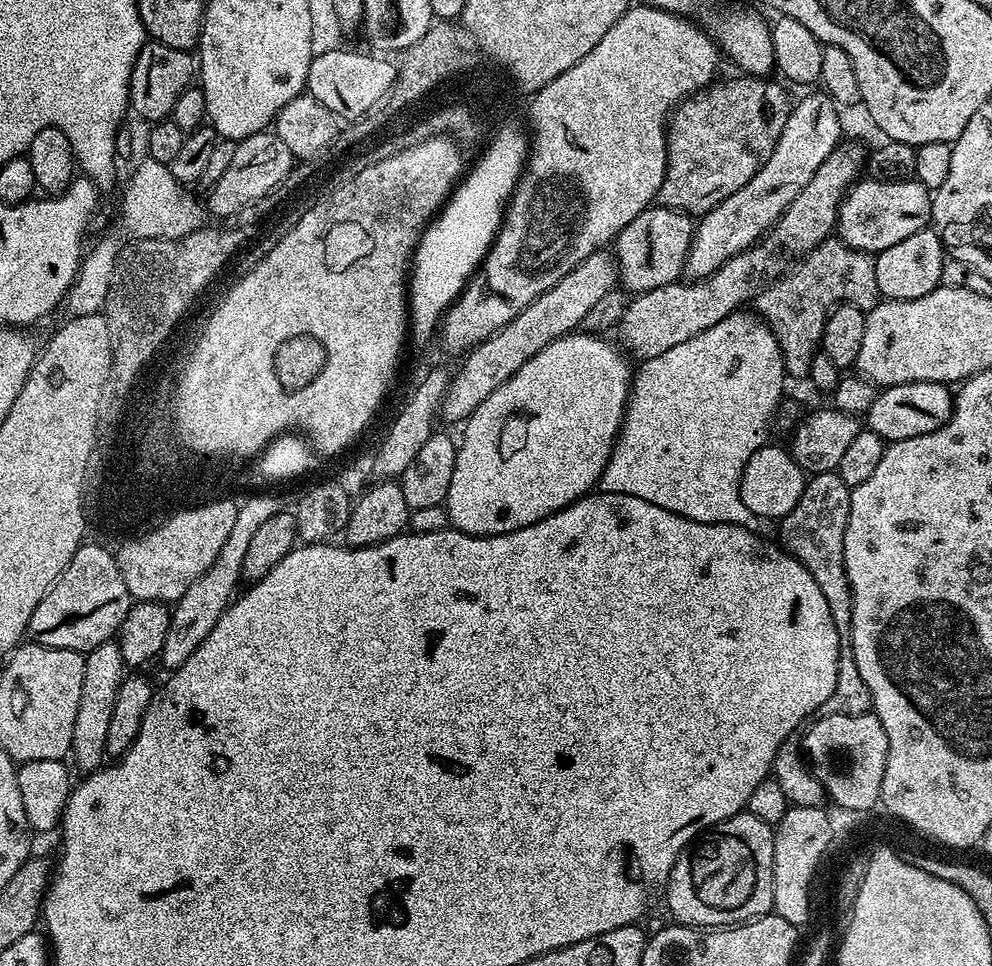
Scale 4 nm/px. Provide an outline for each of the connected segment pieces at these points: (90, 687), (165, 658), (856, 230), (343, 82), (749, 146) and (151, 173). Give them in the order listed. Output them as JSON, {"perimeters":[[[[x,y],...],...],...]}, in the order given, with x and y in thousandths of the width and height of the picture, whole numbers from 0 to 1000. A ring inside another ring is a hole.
{"perimeters":[[[[108,663],[95,669],[85,679],[83,694],[83,723],[79,723],[79,740],[75,743],[75,760],[71,787],[82,795],[82,800],[96,799],[106,790],[107,760],[111,753],[111,739],[115,735],[115,723],[119,723],[119,710],[123,710],[127,688],[120,666]]],[[[254,511],[247,522],[243,521],[238,528],[236,546],[232,553],[228,553],[228,561],[224,561],[224,569],[220,569],[220,578],[208,590],[208,594],[201,596],[196,602],[192,602],[192,611],[183,615],[172,626],[171,652],[167,652],[167,665],[163,669],[159,680],[160,686],[165,686],[169,694],[176,694],[200,673],[200,669],[216,652],[220,640],[224,640],[226,633],[236,620],[238,607],[244,602],[244,582],[248,582],[248,569],[252,566],[252,560],[256,557],[256,549],[276,536],[276,532],[284,529],[284,522],[278,513],[266,513],[270,511]]],[[[871,184],[859,192],[848,209],[841,236],[846,247],[858,257],[882,263],[909,251],[909,246],[917,246],[917,242],[925,242],[925,238],[936,235],[940,205],[941,200],[936,195],[929,193],[922,184],[909,188]]],[[[351,50],[320,53],[313,64],[309,98],[316,99],[340,122],[370,121],[388,102],[399,84],[400,67],[383,56],[370,58],[367,54],[354,54]]],[[[743,78],[743,83],[734,83],[731,87],[719,86],[717,89],[691,102],[676,117],[675,127],[671,133],[673,143],[673,175],[669,177],[664,214],[678,215],[692,219],[699,226],[720,217],[728,205],[736,205],[740,197],[748,197],[756,184],[766,175],[780,155],[788,135],[792,130],[792,122],[798,114],[799,105],[794,104],[795,92],[789,86],[781,87],[778,81],[768,79]]],[[[142,165],[143,168],[133,178],[133,183],[129,186],[129,192],[125,195],[125,204],[121,207],[121,232],[130,240],[130,245],[138,248],[181,248],[207,235],[208,215],[202,211],[177,187],[177,182],[173,179],[174,175],[168,170],[151,166]]]]}

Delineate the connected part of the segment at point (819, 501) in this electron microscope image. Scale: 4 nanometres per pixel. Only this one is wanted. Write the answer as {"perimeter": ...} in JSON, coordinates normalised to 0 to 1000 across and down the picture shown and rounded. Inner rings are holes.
{"perimeter":[[[846,488],[824,489],[814,494],[804,522],[784,542],[785,562],[790,570],[795,571],[817,592],[821,602],[825,602],[829,619],[833,619],[833,627],[837,627],[839,643],[847,661],[845,704],[841,710],[841,718],[837,718],[837,723],[829,727],[827,741],[869,741],[879,737],[879,719],[877,714],[873,714],[873,706],[869,706],[869,698],[865,698],[865,685],[861,685],[859,672],[859,606],[853,598],[851,585],[851,558],[853,540],[857,540],[858,514],[859,506],[853,503],[853,499],[849,499]]]}

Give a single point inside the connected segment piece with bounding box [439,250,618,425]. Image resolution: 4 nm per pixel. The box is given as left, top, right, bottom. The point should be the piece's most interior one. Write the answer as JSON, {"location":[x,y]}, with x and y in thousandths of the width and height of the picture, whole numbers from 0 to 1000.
{"location":[563,323]}

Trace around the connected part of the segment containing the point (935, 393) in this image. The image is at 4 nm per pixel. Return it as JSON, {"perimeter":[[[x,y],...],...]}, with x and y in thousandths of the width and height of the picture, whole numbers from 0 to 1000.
{"perimeter":[[[946,395],[897,398],[890,404],[884,405],[873,428],[873,439],[875,435],[874,442],[892,458],[925,453],[951,441],[960,432],[961,417],[961,403],[954,398]]]}

